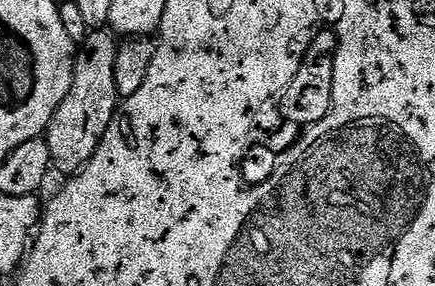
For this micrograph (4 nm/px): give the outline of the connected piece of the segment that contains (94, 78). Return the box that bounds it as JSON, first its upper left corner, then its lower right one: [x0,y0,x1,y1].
[46,28,118,176]

